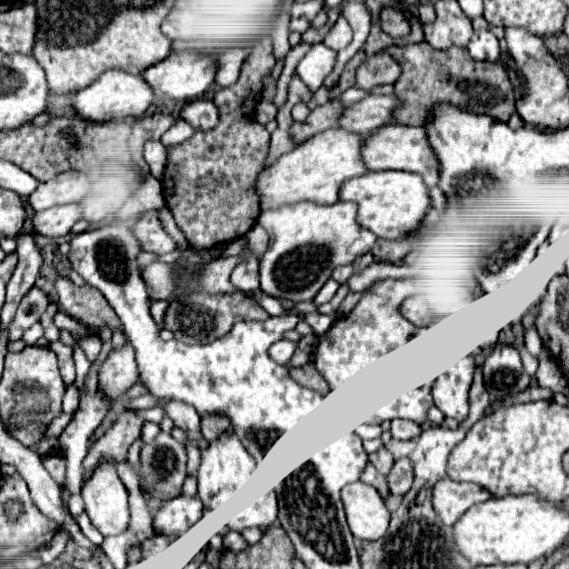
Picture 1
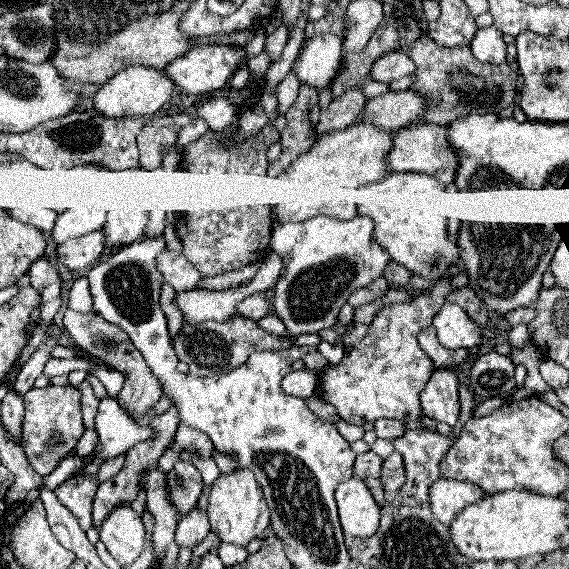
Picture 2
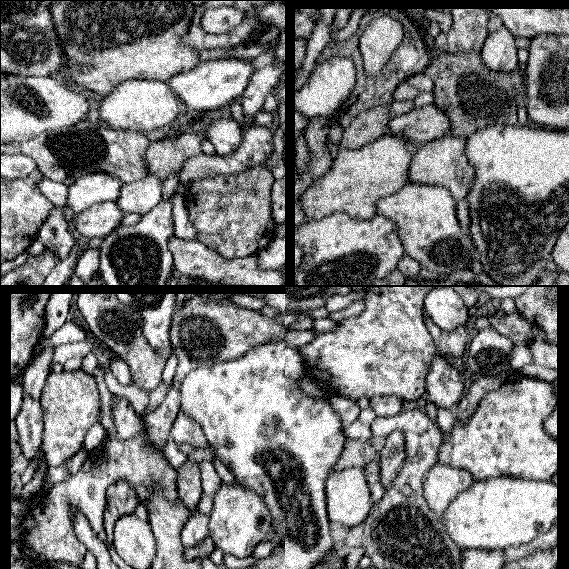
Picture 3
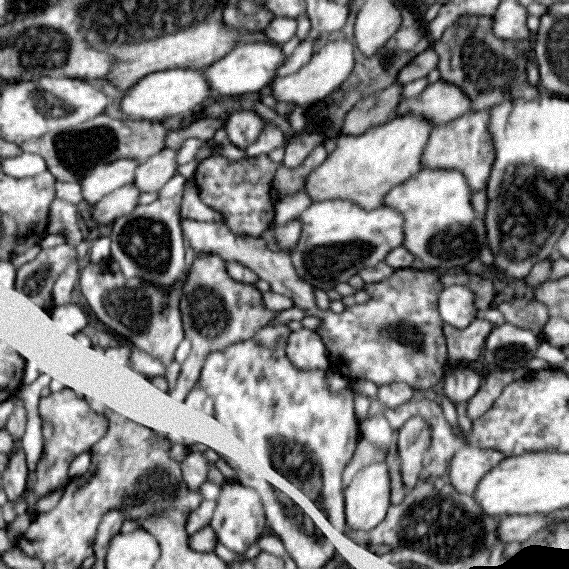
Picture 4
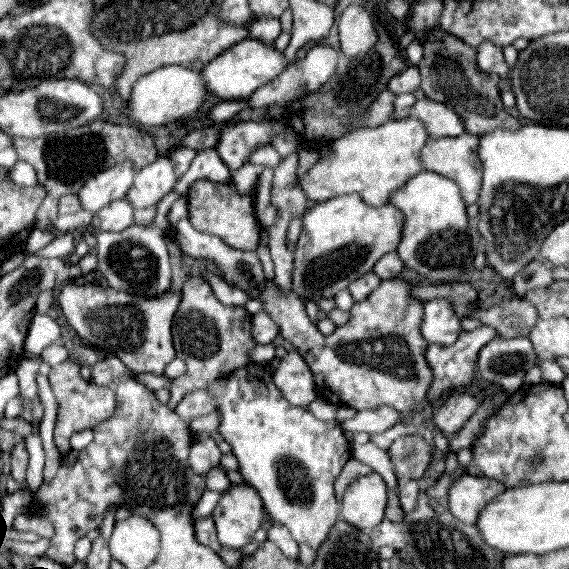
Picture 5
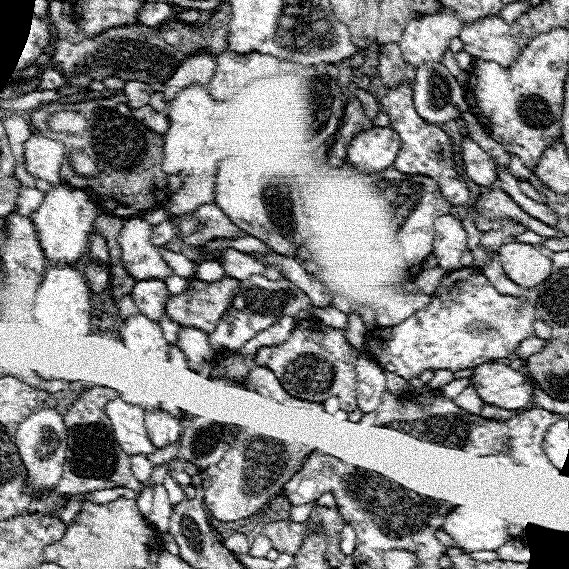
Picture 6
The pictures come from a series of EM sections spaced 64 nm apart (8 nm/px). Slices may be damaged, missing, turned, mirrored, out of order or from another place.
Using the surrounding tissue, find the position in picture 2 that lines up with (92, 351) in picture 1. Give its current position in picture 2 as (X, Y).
(111, 386)

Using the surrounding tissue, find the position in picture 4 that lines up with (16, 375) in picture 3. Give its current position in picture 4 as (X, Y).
(1, 398)

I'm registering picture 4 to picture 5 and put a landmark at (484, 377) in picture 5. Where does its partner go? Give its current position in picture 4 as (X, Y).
(493, 362)

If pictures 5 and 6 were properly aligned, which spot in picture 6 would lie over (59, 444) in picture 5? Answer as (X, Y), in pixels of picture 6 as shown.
(344, 564)

